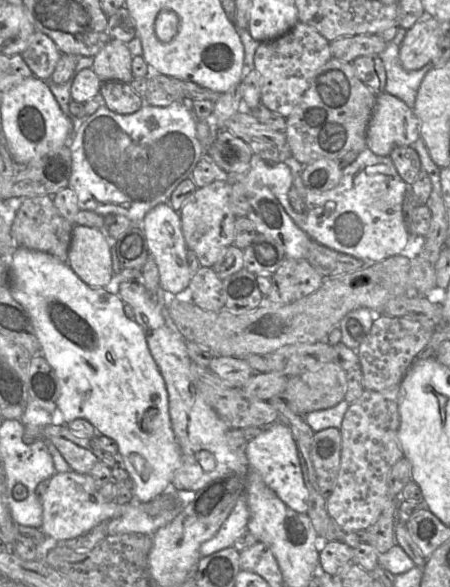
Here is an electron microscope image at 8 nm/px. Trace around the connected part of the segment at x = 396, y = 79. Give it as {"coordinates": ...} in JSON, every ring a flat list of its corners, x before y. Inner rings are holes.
{"coordinates":[[399,27,393,40,387,44,386,49,379,56,387,74,385,91,413,109,419,87,433,65,430,62,414,71,408,71,402,67,399,52,406,33,407,30]]}

